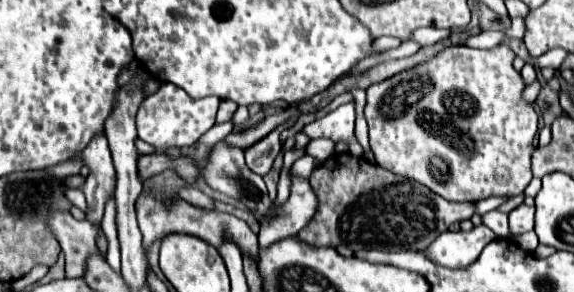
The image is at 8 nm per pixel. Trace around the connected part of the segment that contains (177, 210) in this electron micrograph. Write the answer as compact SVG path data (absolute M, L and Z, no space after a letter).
M143 191L137 201L135 201L135 211L137 211L137 221L139 221L139 229L143 233L143 247L147 251L147 247L151 247L155 241L159 241L161 237L165 237L167 233L189 233L195 235L203 241L207 241L213 247L221 247L225 241L233 241L241 253L249 255L249 259L253 261L253 265L257 267L259 263L259 247L257 247L257 235L249 229L249 225L243 219L237 219L235 215L217 211L217 209L201 209L195 207L179 197L171 197L171 201L161 201L155 193L151 191Z

